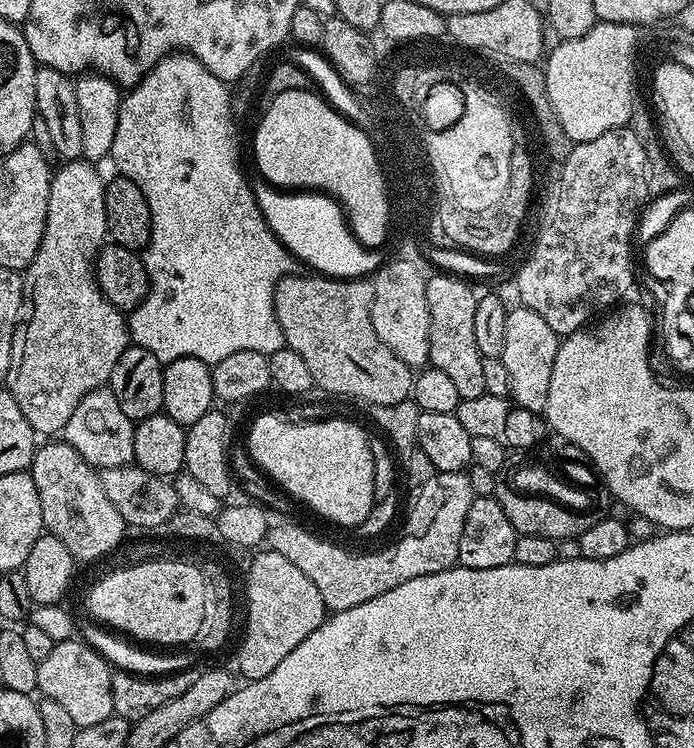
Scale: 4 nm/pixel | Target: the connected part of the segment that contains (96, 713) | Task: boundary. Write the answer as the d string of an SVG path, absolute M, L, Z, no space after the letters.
M79 638L58 641L54 650L38 664L38 686L36 692L50 702L58 702L64 707L76 723L77 729L94 726L97 722L106 722L114 715L114 690L112 674L114 668L104 661L100 652L95 652Z

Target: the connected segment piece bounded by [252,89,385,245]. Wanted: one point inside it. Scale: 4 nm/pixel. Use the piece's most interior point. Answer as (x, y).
(301, 143)

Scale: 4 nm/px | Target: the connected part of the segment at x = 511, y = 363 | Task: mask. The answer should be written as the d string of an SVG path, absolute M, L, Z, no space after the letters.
M523 306L511 309L506 318L506 342L500 360L510 373L510 399L513 404L540 414L548 407L550 374L554 374L554 358L558 358L561 337L534 310Z

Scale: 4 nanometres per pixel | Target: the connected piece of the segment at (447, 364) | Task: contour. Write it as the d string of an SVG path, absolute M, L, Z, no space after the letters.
M436 274L427 277L426 302L429 303L429 356L431 367L443 370L454 381L461 400L482 398L486 395L486 382L484 381L482 362L485 356L478 350L478 342L474 338L474 310L476 309L477 293L472 293L472 288L467 279L459 275Z

